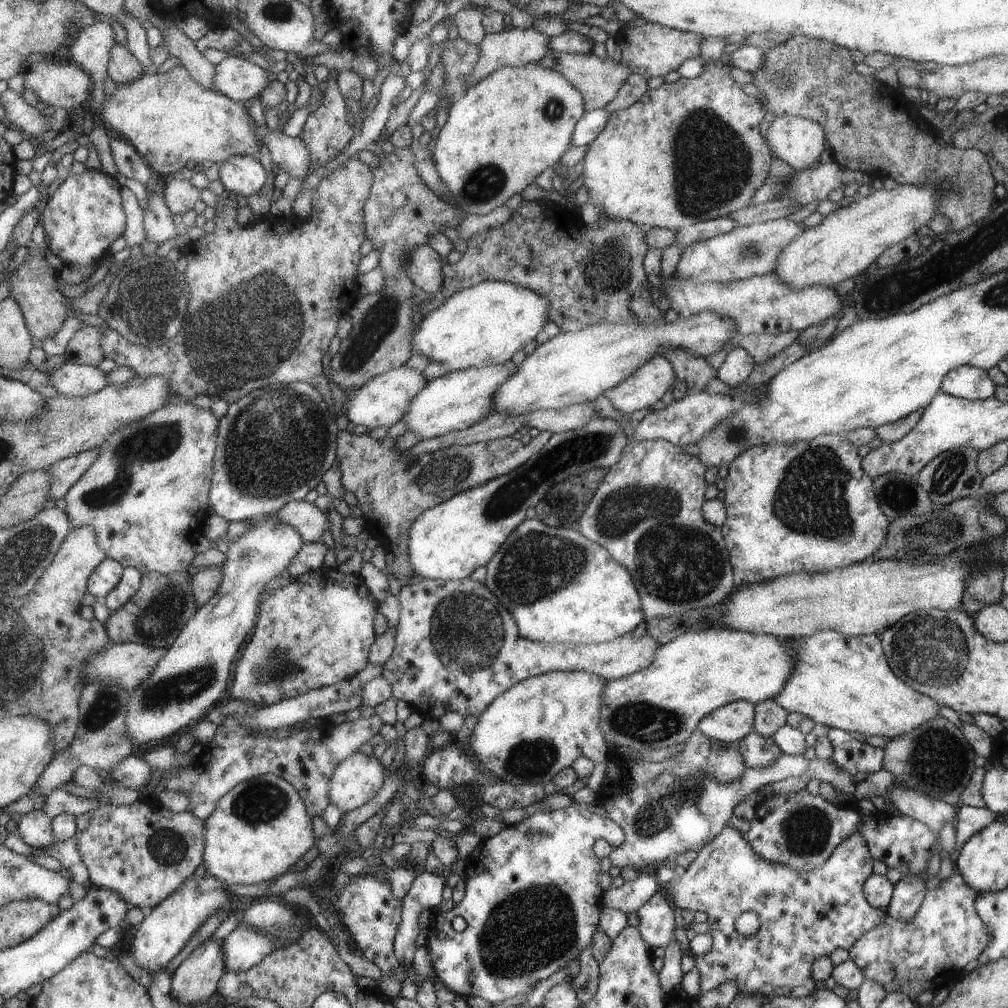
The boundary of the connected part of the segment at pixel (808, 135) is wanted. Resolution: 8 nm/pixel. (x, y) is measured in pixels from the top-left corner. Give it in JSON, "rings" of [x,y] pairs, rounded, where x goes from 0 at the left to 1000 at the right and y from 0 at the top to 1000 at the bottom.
{"rings":[[[770,115],[759,129],[766,153],[789,169],[799,169],[816,149],[816,127],[811,120],[790,115]]]}

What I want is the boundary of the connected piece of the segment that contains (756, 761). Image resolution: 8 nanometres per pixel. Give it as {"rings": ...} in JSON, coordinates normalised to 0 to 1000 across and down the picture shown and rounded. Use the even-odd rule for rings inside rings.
{"rings":[[[746,726],[742,727],[738,734],[733,735],[731,745],[737,751],[738,760],[745,762],[759,762],[776,748],[766,732]]]}

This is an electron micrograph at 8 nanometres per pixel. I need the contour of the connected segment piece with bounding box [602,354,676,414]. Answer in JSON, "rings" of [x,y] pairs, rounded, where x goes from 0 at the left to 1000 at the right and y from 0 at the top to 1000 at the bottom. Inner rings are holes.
{"rings":[[[646,353],[623,376],[612,381],[598,393],[616,410],[645,406],[662,387],[667,387],[671,370],[661,354]]]}

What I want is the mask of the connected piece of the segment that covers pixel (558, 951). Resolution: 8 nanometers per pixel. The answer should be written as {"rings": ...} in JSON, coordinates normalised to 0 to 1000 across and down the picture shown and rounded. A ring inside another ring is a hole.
{"rings":[[[566,799],[562,802],[558,803],[552,803],[552,804],[543,804],[543,806],[532,806],[529,807],[521,813],[518,813],[515,815],[515,817],[512,818],[502,818],[495,826],[491,827],[487,831],[477,831],[474,835],[474,838],[470,840],[469,843],[465,846],[463,851],[460,853],[460,876],[462,877],[461,880],[461,886],[456,895],[453,895],[453,897],[450,897],[449,900],[446,903],[443,903],[442,905],[438,905],[438,903],[432,903],[427,904],[427,910],[425,911],[425,917],[424,917],[424,929],[422,933],[421,938],[424,941],[424,948],[426,948],[426,952],[428,952],[428,958],[430,960],[430,964],[432,964],[432,969],[436,970],[436,974],[443,980],[443,982],[449,984],[449,986],[458,989],[460,991],[467,989],[467,988],[475,988],[475,990],[479,990],[479,992],[483,992],[485,996],[493,996],[493,994],[499,994],[499,992],[503,992],[503,990],[509,990],[509,988],[515,988],[515,986],[521,986],[521,984],[525,984],[526,980],[531,979],[534,974],[537,974],[537,972],[543,970],[544,968],[549,968],[549,964],[557,964],[557,960],[563,960],[563,956],[567,952],[576,952],[576,944],[580,944],[580,940],[584,940],[584,937],[586,937],[586,933],[588,931],[588,927],[591,927],[593,919],[592,917],[595,916],[596,913],[596,901],[600,901],[600,897],[596,897],[596,893],[598,893],[598,881],[596,881],[596,867],[600,867],[601,865],[596,865],[596,851],[592,851],[590,847],[588,847],[588,844],[586,843],[588,836],[593,831],[601,831],[604,833],[607,833],[608,835],[615,834],[619,831],[618,823],[616,823],[616,820],[608,815],[604,811],[598,811],[595,809],[587,808],[586,806],[582,805],[581,800],[574,800],[574,799]],[[451,909],[455,909],[459,911],[461,914],[461,921],[457,923],[457,925],[452,925],[447,920],[447,913],[451,911]]]}

